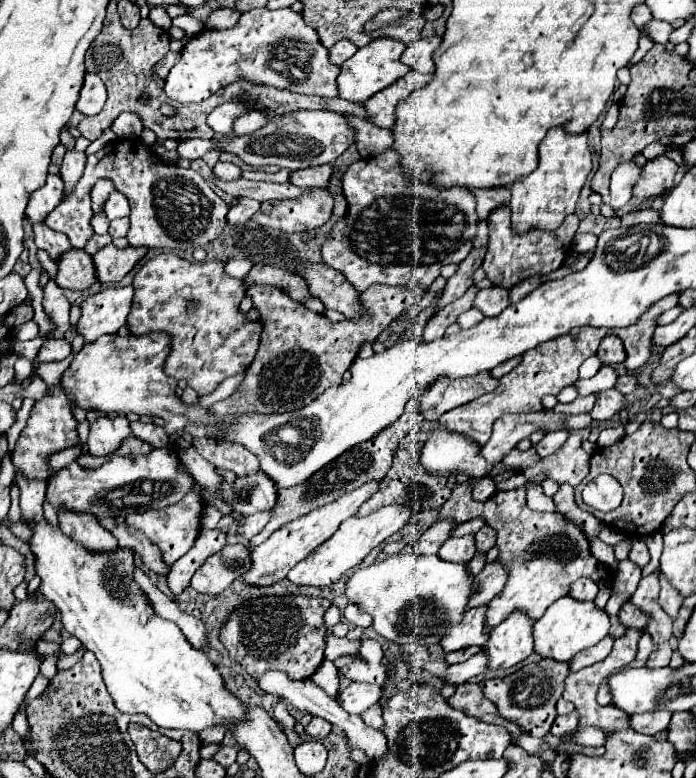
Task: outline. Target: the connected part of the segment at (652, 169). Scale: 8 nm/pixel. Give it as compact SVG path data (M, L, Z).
M657 157L653 161L647 161L647 165L641 173L641 179L637 181L637 187L633 189L631 201L625 207L617 209L617 217L631 213L635 209L635 205L641 203L643 199L661 197L667 191L671 191L675 187L675 183L673 183L675 171L677 171L677 163L671 161L669 157Z

